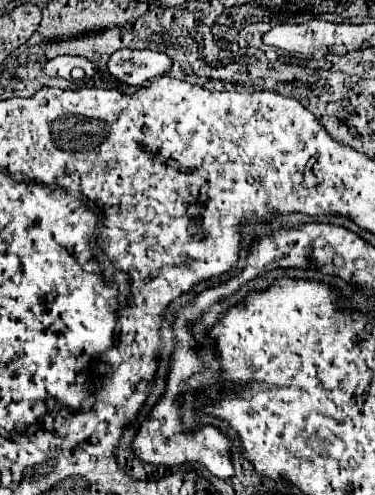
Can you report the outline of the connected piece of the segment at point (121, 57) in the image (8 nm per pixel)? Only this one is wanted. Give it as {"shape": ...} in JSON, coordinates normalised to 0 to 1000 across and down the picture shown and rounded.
{"shape":[[[312,101],[285,125],[291,149],[333,170],[381,174],[381,166],[435,154],[456,141],[461,121],[408,101]]]}

